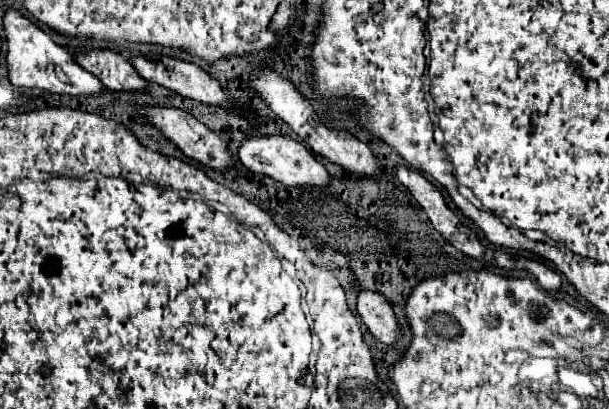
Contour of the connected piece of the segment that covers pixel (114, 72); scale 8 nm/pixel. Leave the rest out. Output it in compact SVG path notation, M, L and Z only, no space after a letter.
M91 50L77 56L87 72L95 74L109 90L115 92L145 92L147 82L137 74L133 64L129 64L121 54L111 50Z

